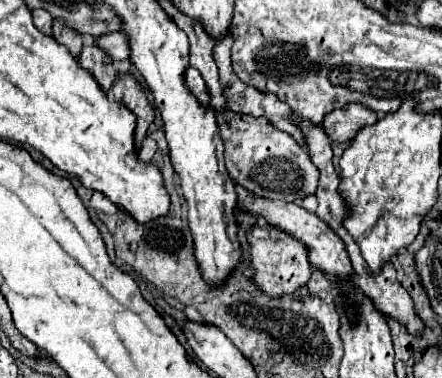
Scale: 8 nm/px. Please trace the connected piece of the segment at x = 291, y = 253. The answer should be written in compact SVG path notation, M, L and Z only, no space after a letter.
M254 225L246 231L246 239L250 245L250 265L254 267L254 277L250 281L268 297L290 295L310 281L312 265L308 261L308 249L298 239L272 225Z

